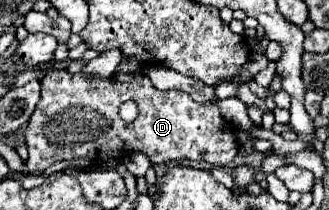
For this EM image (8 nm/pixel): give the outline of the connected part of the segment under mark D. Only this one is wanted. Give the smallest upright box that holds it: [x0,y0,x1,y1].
[24,70,240,174]

